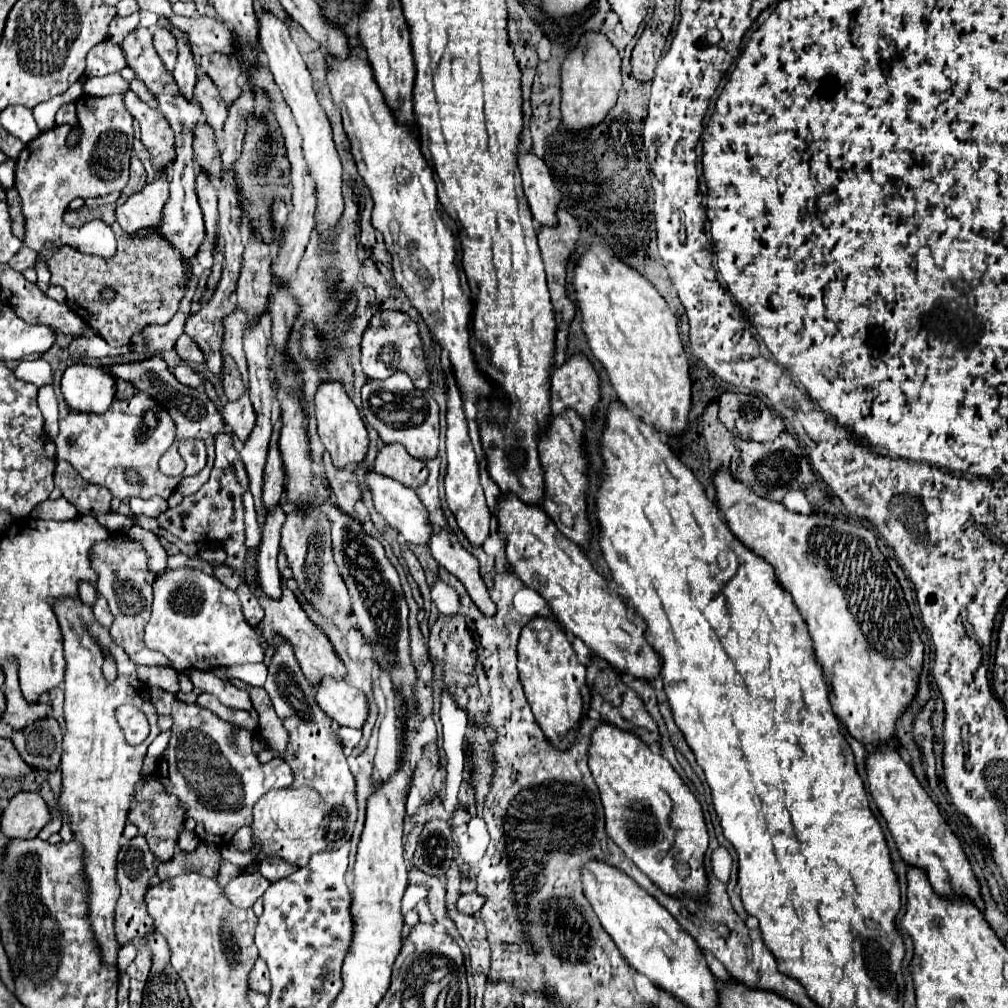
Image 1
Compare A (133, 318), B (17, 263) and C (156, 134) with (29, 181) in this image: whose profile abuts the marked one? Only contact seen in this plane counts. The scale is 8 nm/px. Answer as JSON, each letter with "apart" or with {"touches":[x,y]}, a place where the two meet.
{"A":{"touches":[83,252]},"B":{"touches":[30,247]},"C":{"touches":[126,107]}}

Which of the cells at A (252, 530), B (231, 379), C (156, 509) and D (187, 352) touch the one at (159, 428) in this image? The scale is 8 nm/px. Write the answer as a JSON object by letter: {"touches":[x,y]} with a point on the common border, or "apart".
{"A":"apart","B":"apart","C":{"touches":[148,498]},"D":"apart"}

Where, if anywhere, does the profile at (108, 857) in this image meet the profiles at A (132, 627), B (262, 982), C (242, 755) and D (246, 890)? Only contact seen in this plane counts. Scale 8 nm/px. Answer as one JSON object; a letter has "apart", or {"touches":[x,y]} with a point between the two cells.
{"A":{"touches":[121,647]},"B":"apart","C":{"touches":[152,703]},"D":"apart"}

